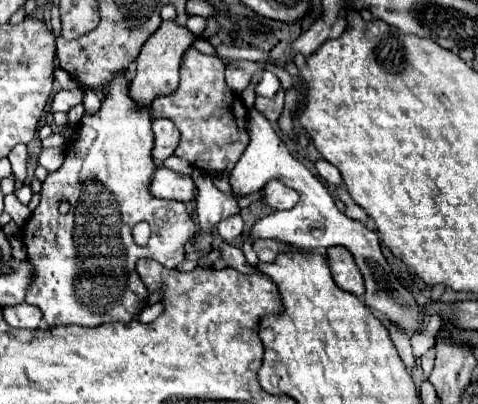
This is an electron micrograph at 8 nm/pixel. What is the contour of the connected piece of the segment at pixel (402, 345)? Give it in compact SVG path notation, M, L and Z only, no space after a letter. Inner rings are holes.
M387 324L389 326L389 330L391 330L391 338L393 338L393 343L395 344L398 353L402 360L405 360L405 364L407 364L407 368L411 368L416 364L416 359L412 352L411 344L409 344L409 338L407 336L403 336L397 328L393 328L391 324Z

